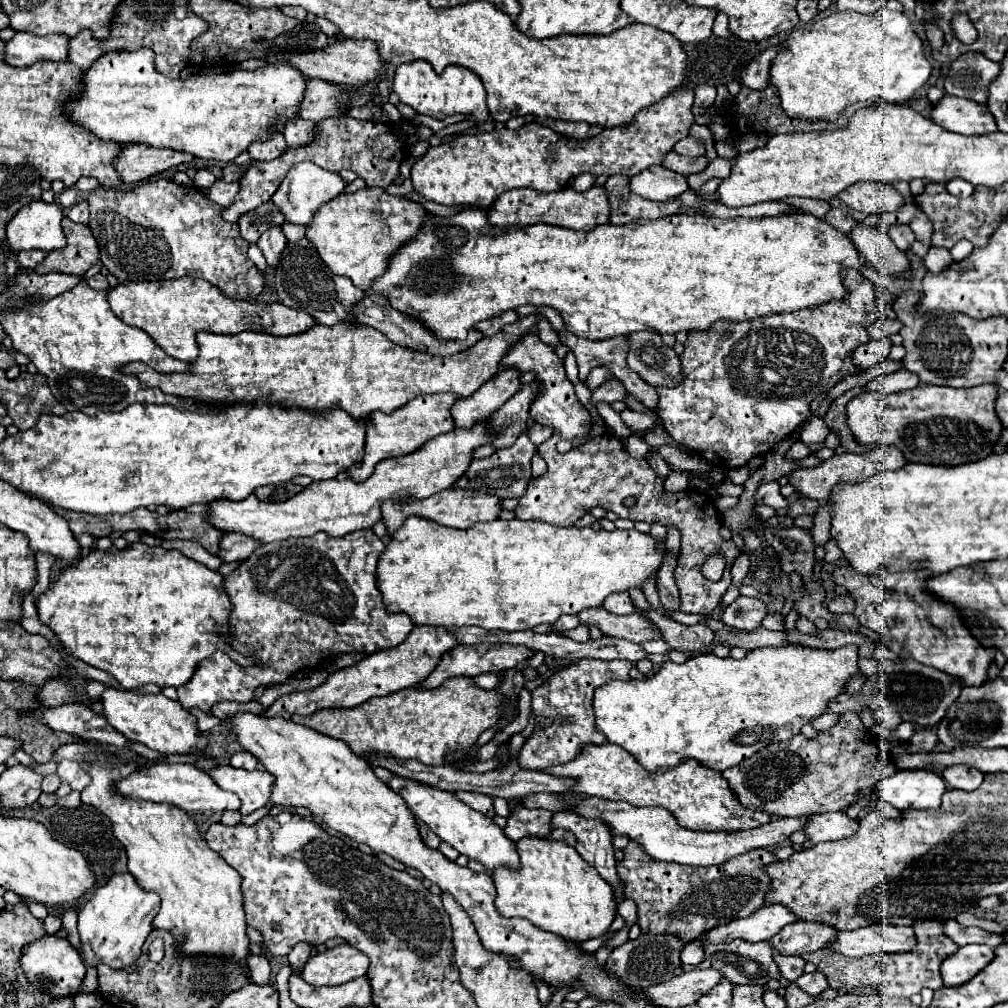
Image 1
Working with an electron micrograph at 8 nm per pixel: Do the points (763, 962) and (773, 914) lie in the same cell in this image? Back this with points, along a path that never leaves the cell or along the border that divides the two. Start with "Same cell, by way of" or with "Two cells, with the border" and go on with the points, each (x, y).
Two cells, with the border (705, 943), (728, 943), (734, 941), (735, 939), (744, 939), (745, 941), (751, 943), (758, 943), (761, 941), (769, 940)

